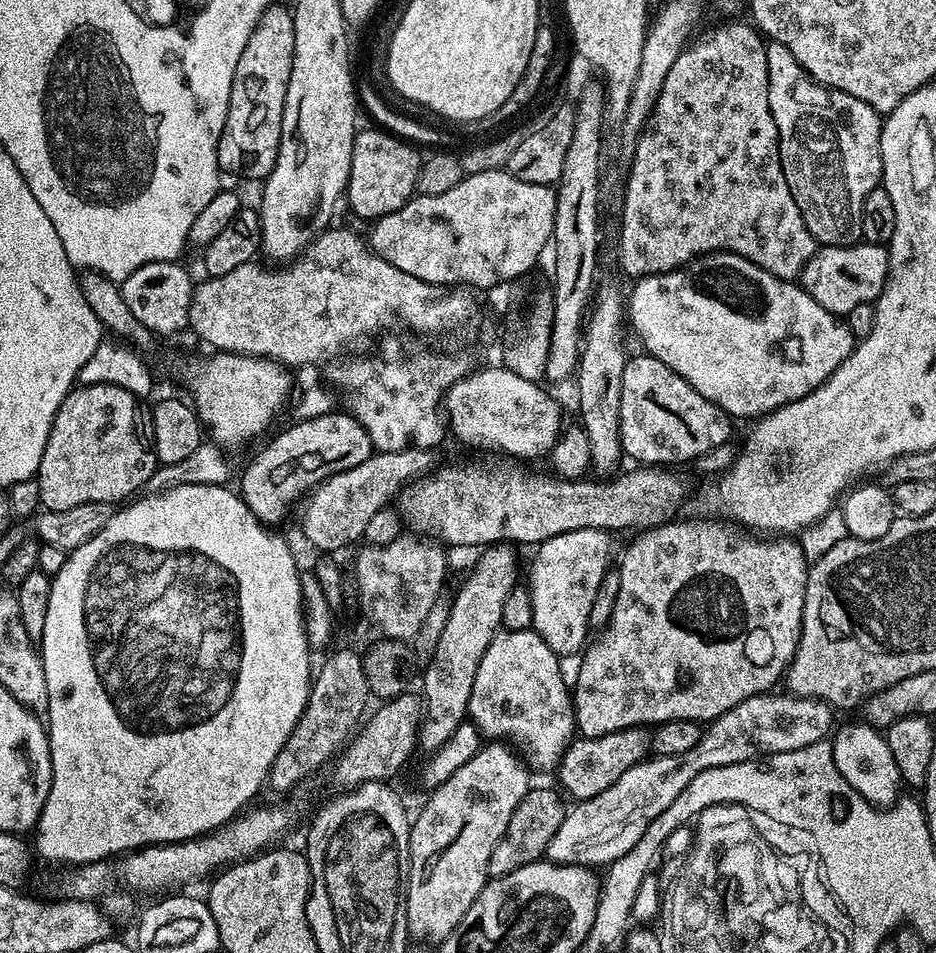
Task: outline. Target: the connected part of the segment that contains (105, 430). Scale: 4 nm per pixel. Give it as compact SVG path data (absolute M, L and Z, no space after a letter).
M86 384L73 387L68 393L54 418L50 438L46 438L46 450L42 450L42 462L34 477L40 487L40 503L47 511L71 510L74 506L82 506L82 502L106 502L116 506L135 497L135 492L147 485L158 461L145 437L144 440L140 437L140 428L136 425L136 404L137 397L122 390L122 386Z

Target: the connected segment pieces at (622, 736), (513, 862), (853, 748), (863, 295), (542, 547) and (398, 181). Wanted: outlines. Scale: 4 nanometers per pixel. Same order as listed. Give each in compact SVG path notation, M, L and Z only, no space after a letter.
M647 727L627 728L625 731L615 732L602 738L573 739L560 760L558 777L560 776L561 786L559 787L565 793L568 791L573 796L573 801L589 800L602 794L602 790L610 790L610 786L614 786L614 782L618 782L618 778L622 778L626 770L641 763L649 752L650 732Z
M529 787L506 826L506 834L502 834L498 846L494 846L494 854L490 854L488 874L491 879L509 876L522 866L537 863L547 853L550 840L554 838L554 834L558 834L558 828L562 826L566 815L566 807L560 801L561 793L556 792L551 792L548 788Z
M866 722L859 723L835 731L831 745L836 769L867 801L879 808L891 807L897 803L902 789L897 763L894 762L885 735Z
M857 242L851 246L824 246L817 250L800 271L798 283L818 306L837 318L847 317L854 306L872 304L879 298L888 277L888 249L883 244Z
M583 528L543 540L535 549L536 557L532 560L532 574L528 585L532 593L532 628L559 657L579 653L589 639L590 608L594 604L598 588L602 585L603 576L608 573L612 564L612 540L608 536L611 535L603 528Z
M367 126L357 131L346 189L346 204L348 200L354 215L375 222L412 199L422 163L421 153L415 151L419 152L409 141L379 126Z

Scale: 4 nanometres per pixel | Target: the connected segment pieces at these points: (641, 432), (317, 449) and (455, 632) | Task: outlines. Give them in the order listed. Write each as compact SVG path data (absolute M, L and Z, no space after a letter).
M639 354L627 361L624 366L624 373L622 374L622 410L620 411L620 444L624 447L624 456L640 460L641 465L644 466L676 466L672 464L680 464L691 462L699 458L702 454L706 454L710 450L714 450L714 446L719 444L729 443L730 437L728 435L732 432L733 421L730 419L728 413L723 412L714 402L710 402L702 394L698 394L698 390L694 390L694 386L690 386L685 380L679 376L674 369L666 366L658 358L649 356L647 354Z
M333 410L318 418L300 420L293 428L278 433L241 474L238 492L261 524L273 526L291 510L295 500L303 501L324 480L366 462L373 454L364 427L347 411Z
M488 546L483 549L484 552L480 556L480 561L476 564L476 570L471 574L468 582L457 592L456 597L453 598L452 604L448 608L448 617L446 618L446 626L442 630L442 634L438 638L438 642L434 646L436 652L432 656L432 662L428 666L428 670L424 674L424 692L422 691L422 719L420 722L420 730L418 733L418 744L421 749L425 748L425 753L432 754L437 749L443 747L446 741L453 736L460 729L460 725L465 723L468 716L468 703L470 702L470 694L474 690L474 678L478 674L478 666L482 662L482 656L486 654L486 650L490 646L490 642L495 638L496 633L501 631L502 621L504 618L504 607L506 600L510 598L513 588L517 587L518 580L516 580L516 556L512 552L507 552L507 547L504 546Z

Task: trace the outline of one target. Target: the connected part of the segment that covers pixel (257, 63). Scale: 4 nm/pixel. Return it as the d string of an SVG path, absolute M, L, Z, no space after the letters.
M280 2L262 14L250 34L234 70L230 102L216 157L221 173L245 172L256 182L272 173L278 158L282 134L282 110L286 106L286 86L294 62L294 26L291 11Z

